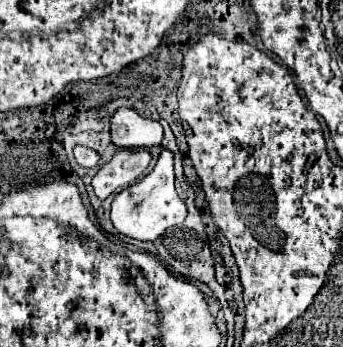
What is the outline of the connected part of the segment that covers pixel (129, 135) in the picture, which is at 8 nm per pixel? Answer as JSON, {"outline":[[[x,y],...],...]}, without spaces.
{"outline":[[[120,108],[110,120],[114,146],[158,146],[164,138],[162,126],[156,120],[142,118],[130,108]]]}

